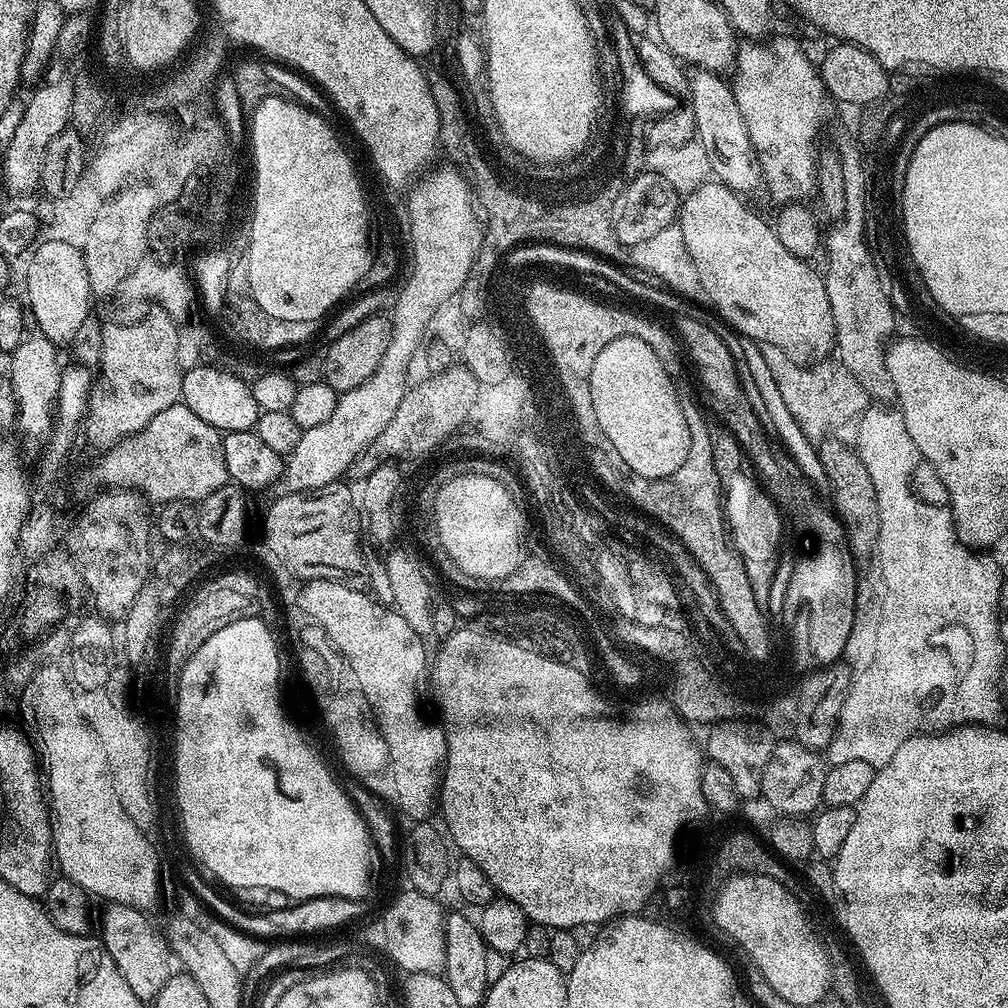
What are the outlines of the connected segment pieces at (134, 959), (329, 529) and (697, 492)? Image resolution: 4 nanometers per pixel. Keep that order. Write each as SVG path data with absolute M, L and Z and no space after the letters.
M109 903L104 912L104 921L100 924L99 939L104 949L114 958L114 966L118 966L118 974L126 978L126 986L138 994L145 1002L152 1002L156 995L166 986L174 967L169 963L169 951L166 939L159 938L161 929L147 920L145 913L138 908L125 904Z
M344 482L327 484L321 488L312 488L308 492L288 492L287 494L284 494L284 497L282 497L281 500L274 501L273 504L269 506L268 513L264 516L264 540L268 543L268 548L270 550L268 552L271 553L273 557L279 559L281 565L283 565L285 569L288 567L294 575L301 576L299 578L301 581L338 580L342 584L349 584L352 588L364 590L371 585L372 576L368 572L368 560L366 559L366 555L364 556L363 550L360 549L360 538L362 542L362 532L360 536L360 530L362 531L362 516L358 511L358 500L354 495L354 492L352 496L351 490L344 485Z
M708 460L708 464L682 462L682 466L674 474L660 479L650 480L634 472L628 474L626 480L622 478L618 482L616 478L609 489L617 501L651 519L656 518L654 520L657 523L684 545L689 554L697 560L712 589L719 593L723 612L736 632L744 653L750 655L754 662L767 661L772 634L762 627L764 618L756 610L745 564L741 562L740 553L729 538L723 489L714 468L714 460Z

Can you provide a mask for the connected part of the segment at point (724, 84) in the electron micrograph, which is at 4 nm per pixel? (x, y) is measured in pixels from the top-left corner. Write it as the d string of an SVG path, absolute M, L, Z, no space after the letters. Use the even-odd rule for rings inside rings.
M693 67L688 72L687 103L691 107L693 120L697 123L699 143L710 155L711 175L732 192L745 194L744 192L750 191L755 184L759 185L762 177L756 152L750 142L750 134L746 130L746 122L742 118L742 110L738 110L731 83L722 77L723 75L709 72L707 68Z

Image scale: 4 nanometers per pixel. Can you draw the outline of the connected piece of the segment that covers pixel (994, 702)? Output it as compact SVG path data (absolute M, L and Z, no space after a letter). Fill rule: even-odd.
M869 406L855 425L856 441L854 447L859 452L862 462L866 466L866 474L870 474L870 482L874 482L874 490L878 498L878 538L874 560L880 563L880 580L884 583L884 597L880 600L880 621L876 624L876 637L872 640L872 661L859 669L855 676L860 684L852 684L848 691L846 702L840 711L840 718L836 722L836 733L826 749L826 760L829 765L835 766L846 762L866 762L874 769L886 766L890 758L894 758L894 750L902 746L912 736L942 732L949 728L958 728L962 724L982 724L996 726L1001 723L1004 714L1004 700L1000 697L1000 679L1004 676L1004 652L1006 646L998 634L998 594L1001 586L1006 583L1005 577L1000 577L1000 568L988 557L988 554L979 554L961 542L956 533L956 525L952 523L952 514L947 507L928 505L912 492L909 480L917 463L922 460L920 451L914 446L914 438L910 438L910 430L906 430L906 422L899 410L892 412L888 406Z

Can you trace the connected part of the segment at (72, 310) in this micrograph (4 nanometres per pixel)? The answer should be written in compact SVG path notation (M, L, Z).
M45 238L31 249L31 256L32 261L28 264L27 311L36 319L39 335L50 338L50 342L58 346L65 346L83 330L94 301L86 262L69 243Z

